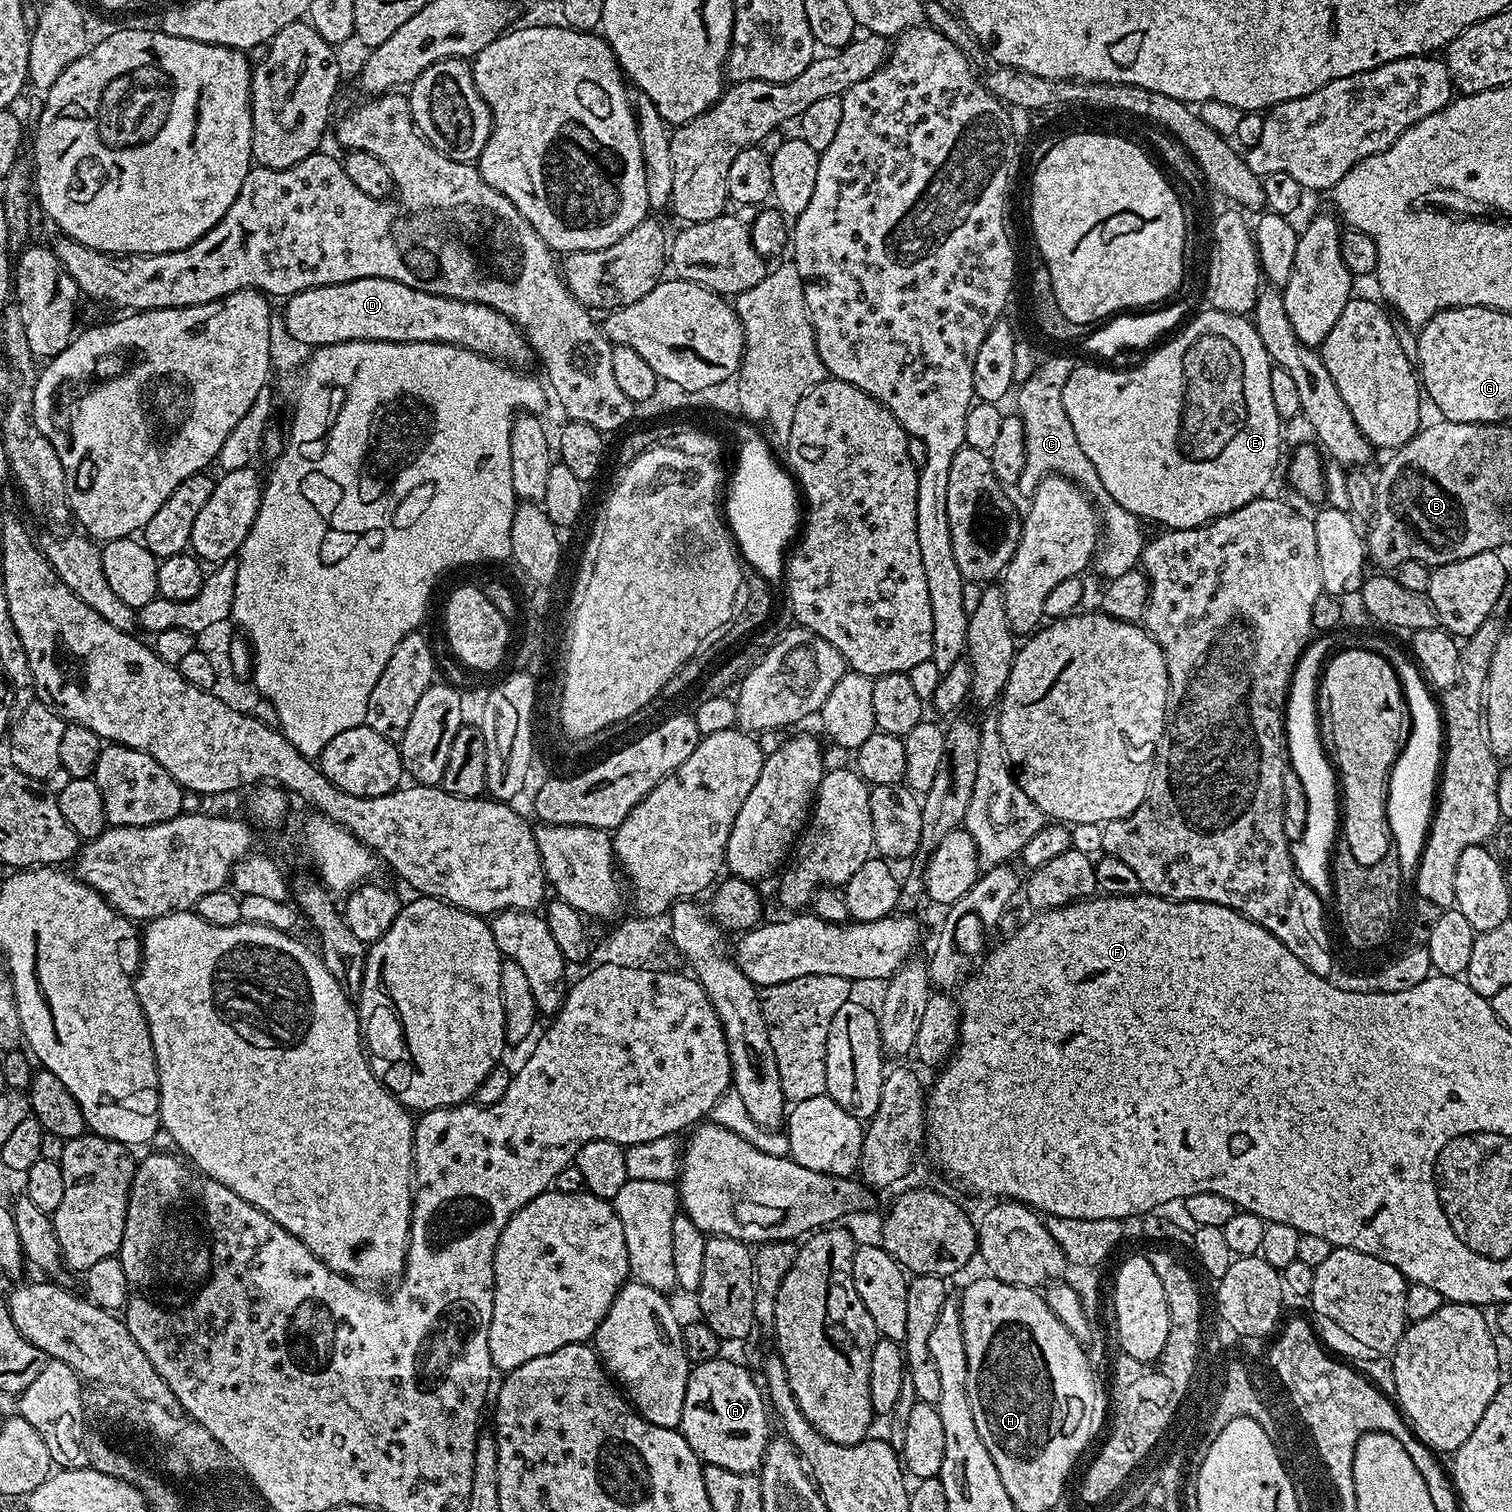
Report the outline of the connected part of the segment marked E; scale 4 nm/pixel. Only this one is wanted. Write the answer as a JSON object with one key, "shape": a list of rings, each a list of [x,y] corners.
{"shape":[[[1215,310],[1203,311],[1197,311],[1175,335],[1165,339],[1159,347],[1152,350],[1157,352],[1149,351],[1149,356],[1137,368],[1128,368],[1125,372],[1111,372],[1108,368],[1095,368],[1092,364],[1084,364],[1081,368],[1079,365],[1073,367],[1070,378],[1066,378],[1066,386],[1062,390],[1062,406],[1066,406],[1070,426],[1074,426],[1074,434],[1078,434],[1078,446],[1082,446],[1082,454],[1086,454],[1090,462],[1094,462],[1094,470],[1098,470],[1102,486],[1106,486],[1108,493],[1126,510],[1130,510],[1145,521],[1157,520],[1158,523],[1164,524],[1160,526],[1168,530],[1198,528],[1210,520],[1217,520],[1220,516],[1246,506],[1252,500],[1261,499],[1267,493],[1264,491],[1267,490],[1268,483],[1276,472],[1276,463],[1280,460],[1282,421],[1274,410],[1273,395],[1270,394],[1270,376],[1274,365],[1268,358],[1266,346],[1262,346],[1262,338],[1258,338],[1255,323],[1243,316]]]}

